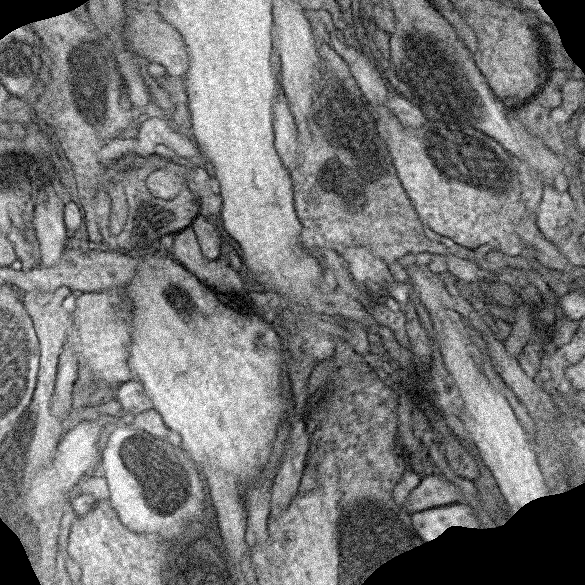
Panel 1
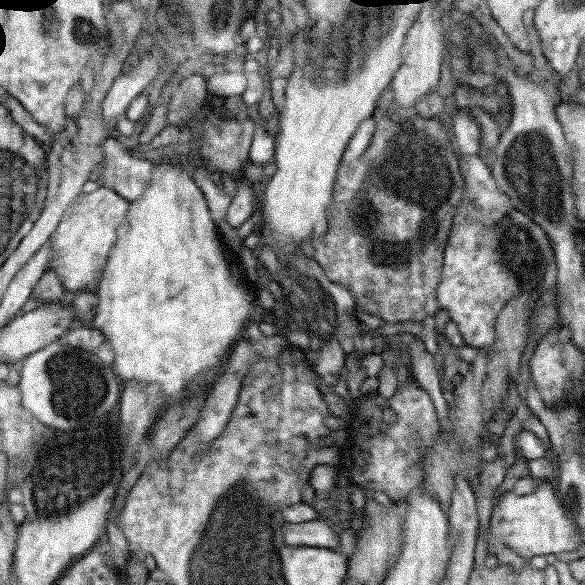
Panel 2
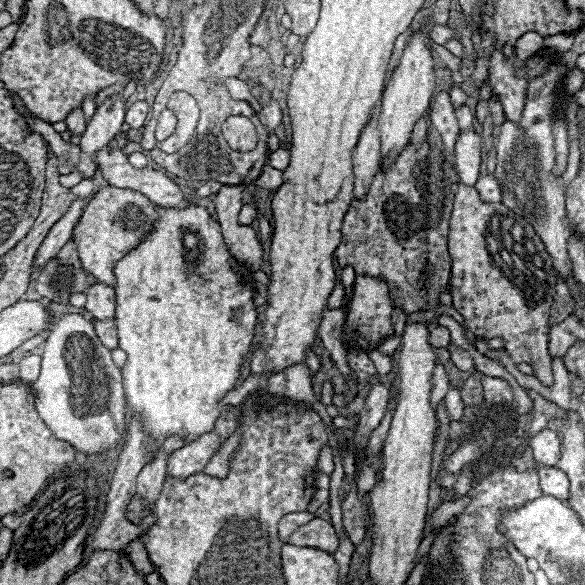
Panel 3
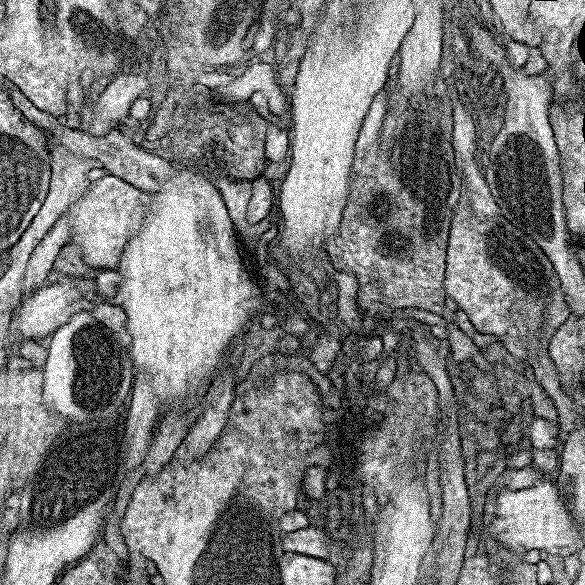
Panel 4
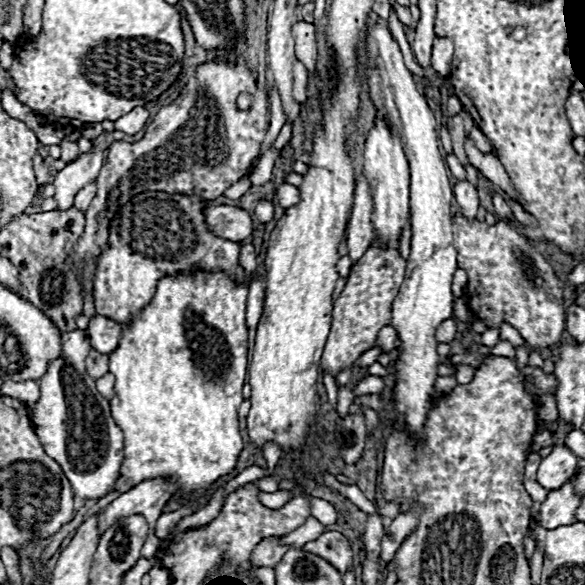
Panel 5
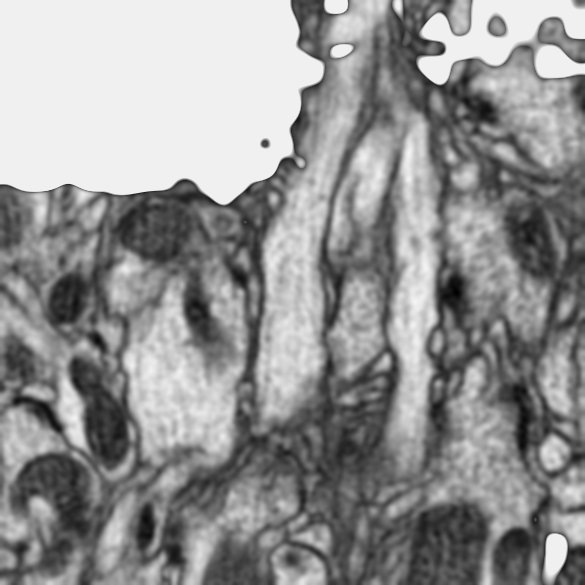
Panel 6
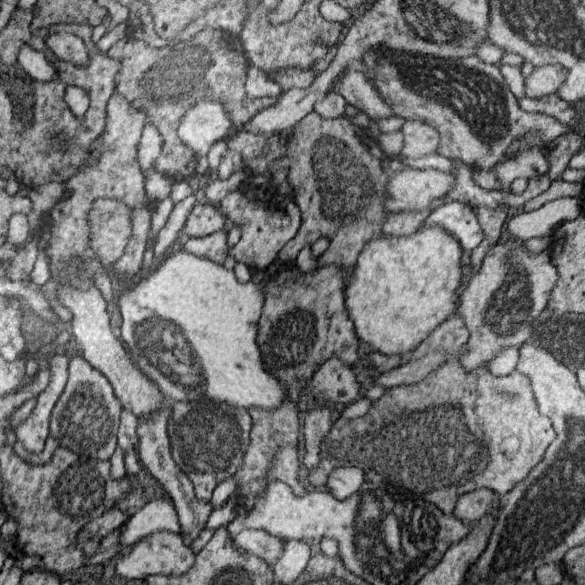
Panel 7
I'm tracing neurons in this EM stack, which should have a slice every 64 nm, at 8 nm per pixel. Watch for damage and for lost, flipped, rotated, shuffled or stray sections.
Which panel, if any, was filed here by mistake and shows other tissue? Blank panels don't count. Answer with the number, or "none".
7

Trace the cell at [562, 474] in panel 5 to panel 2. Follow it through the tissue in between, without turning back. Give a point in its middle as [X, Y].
[531, 448]

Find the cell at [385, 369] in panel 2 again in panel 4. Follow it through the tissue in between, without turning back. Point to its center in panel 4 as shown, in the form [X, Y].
[385, 376]

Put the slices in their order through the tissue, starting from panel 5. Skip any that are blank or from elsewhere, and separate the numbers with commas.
5, 6, 3, 1, 4, 2

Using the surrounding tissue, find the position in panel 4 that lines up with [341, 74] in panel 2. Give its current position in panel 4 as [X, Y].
[351, 43]

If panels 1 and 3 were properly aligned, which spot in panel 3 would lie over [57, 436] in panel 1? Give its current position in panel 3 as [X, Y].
[15, 298]

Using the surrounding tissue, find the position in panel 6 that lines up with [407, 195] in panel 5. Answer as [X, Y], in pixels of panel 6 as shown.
[383, 202]

